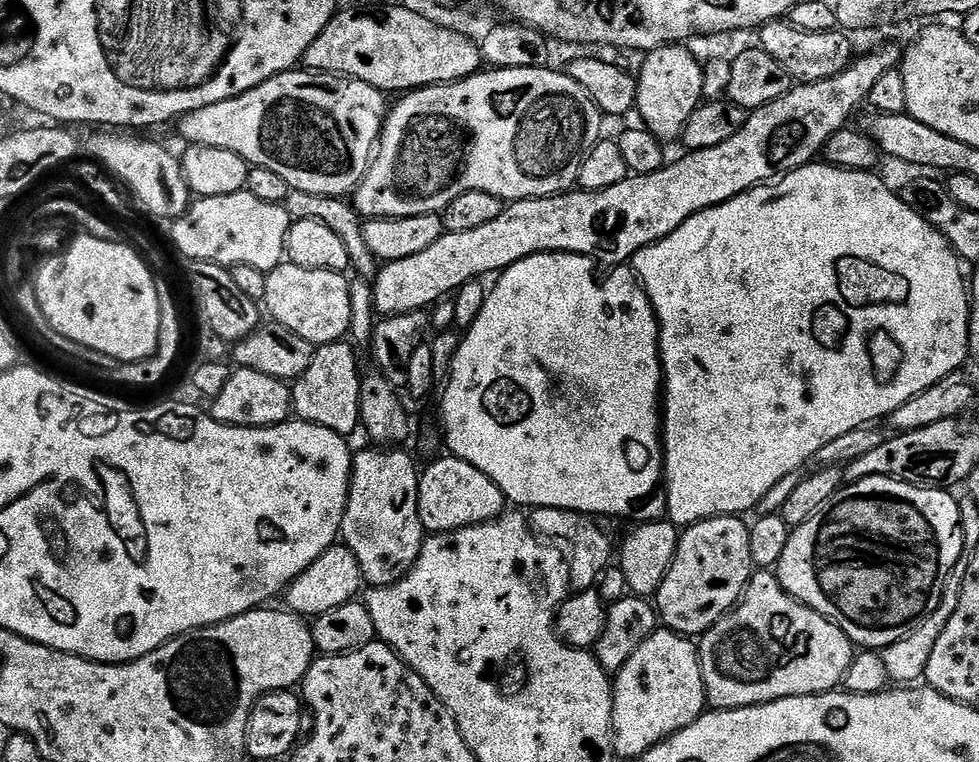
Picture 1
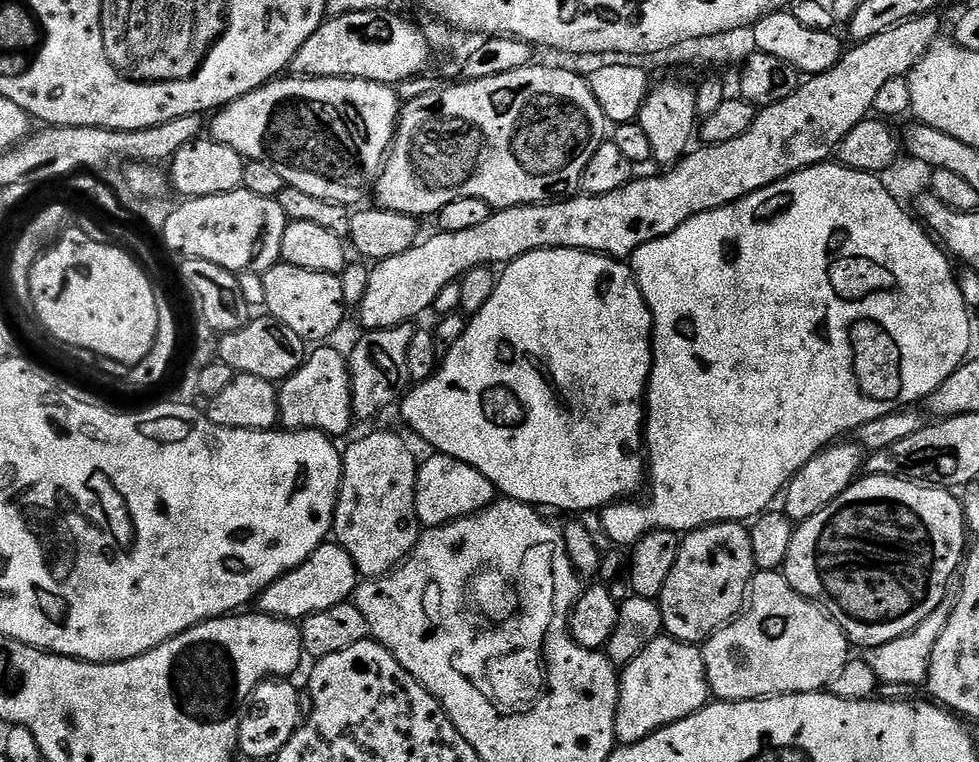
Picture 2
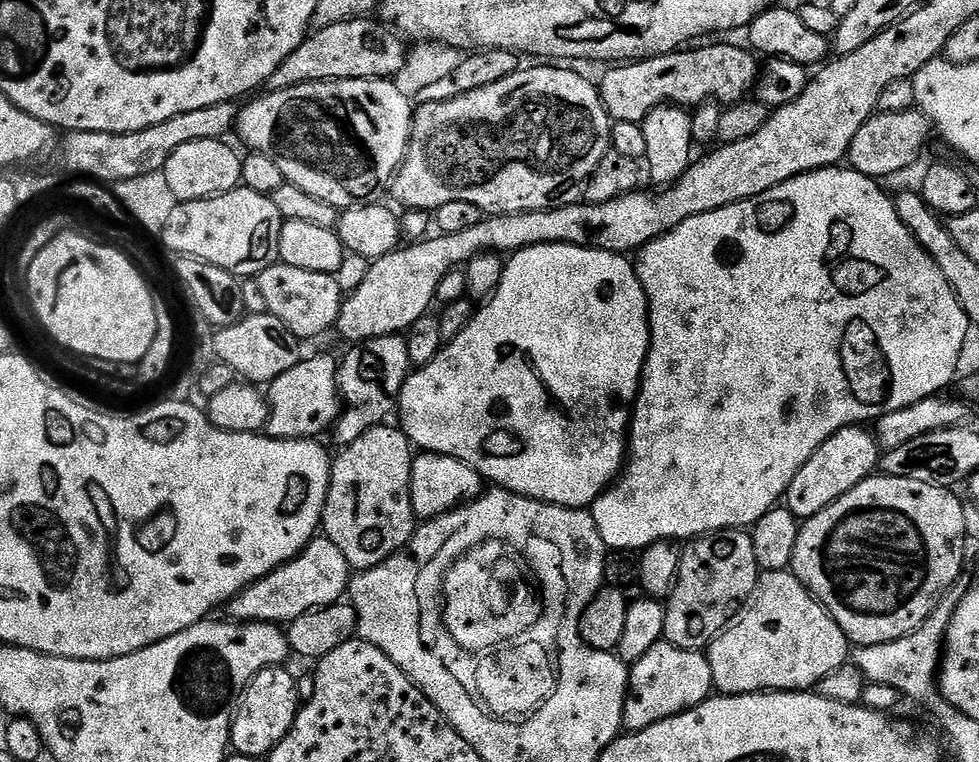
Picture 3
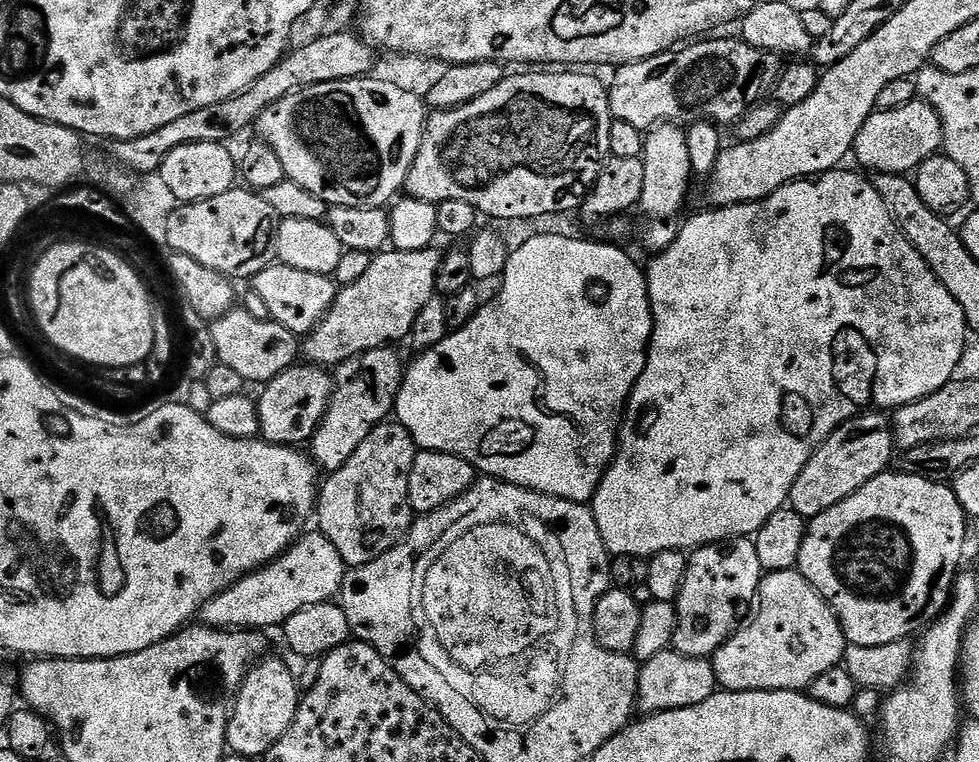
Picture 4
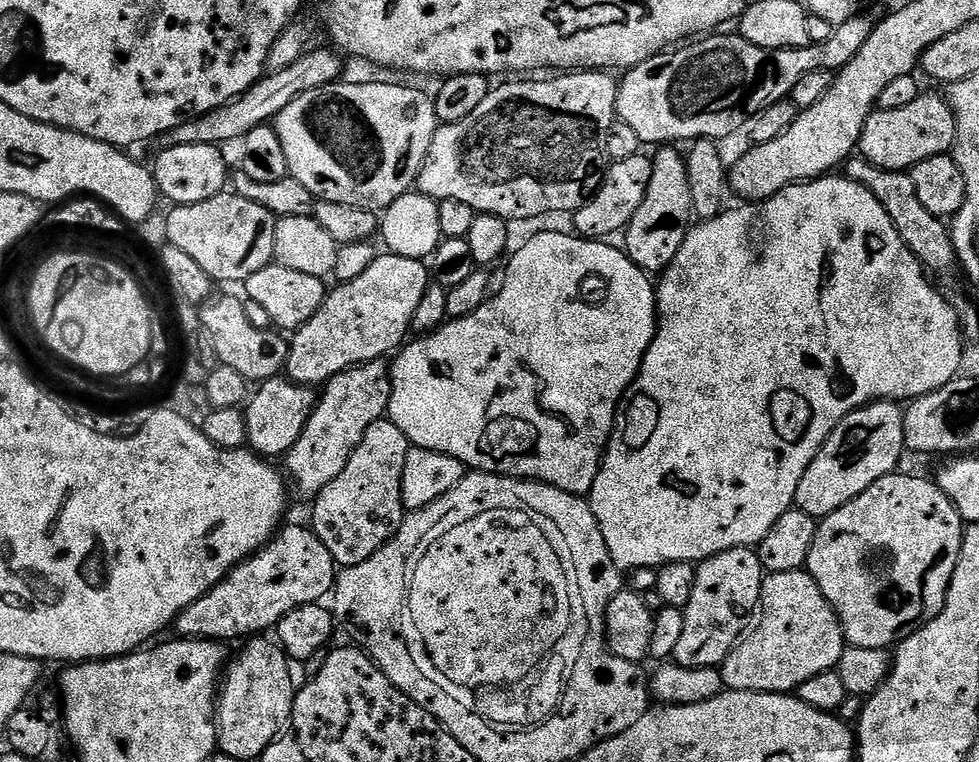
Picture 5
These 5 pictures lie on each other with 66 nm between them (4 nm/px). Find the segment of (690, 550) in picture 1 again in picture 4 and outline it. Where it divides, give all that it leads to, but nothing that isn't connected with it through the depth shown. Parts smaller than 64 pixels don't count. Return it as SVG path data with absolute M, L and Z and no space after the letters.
M751 539L723 540L720 544L707 544L704 548L695 549L688 556L684 585L674 601L676 629L672 648L683 656L699 660L714 655L753 611L761 579L758 550Z

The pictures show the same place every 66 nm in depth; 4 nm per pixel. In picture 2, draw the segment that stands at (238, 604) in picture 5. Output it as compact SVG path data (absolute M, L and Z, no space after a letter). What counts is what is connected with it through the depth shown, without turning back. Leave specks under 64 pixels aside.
M325 542L318 550L314 550L314 554L310 554L310 558L306 558L306 562L302 562L302 566L290 570L282 578L273 582L265 592L261 592L258 597L258 608L265 616L276 616L279 620L300 622L305 616L312 616L316 612L330 610L334 606L351 601L357 587L358 573L350 554L346 554L346 550L335 542Z

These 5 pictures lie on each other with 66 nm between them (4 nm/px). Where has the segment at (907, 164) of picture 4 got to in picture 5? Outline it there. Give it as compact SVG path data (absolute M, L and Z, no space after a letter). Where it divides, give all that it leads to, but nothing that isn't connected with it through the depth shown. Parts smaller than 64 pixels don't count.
M922 94L914 98L910 106L902 106L899 110L873 111L872 117L864 124L858 152L863 159L869 160L882 170L908 172L914 166L918 166L918 162L926 162L926 158L951 153L955 146L954 110L943 95Z

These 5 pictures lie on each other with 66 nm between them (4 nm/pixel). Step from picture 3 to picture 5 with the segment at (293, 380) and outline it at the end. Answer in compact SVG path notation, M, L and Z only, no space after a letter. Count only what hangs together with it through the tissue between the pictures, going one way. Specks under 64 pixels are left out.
M287 378L263 381L260 388L251 393L243 409L248 444L251 451L261 458L283 458L298 442L302 430L306 430L306 422L316 408L317 393L309 385L294 384Z

